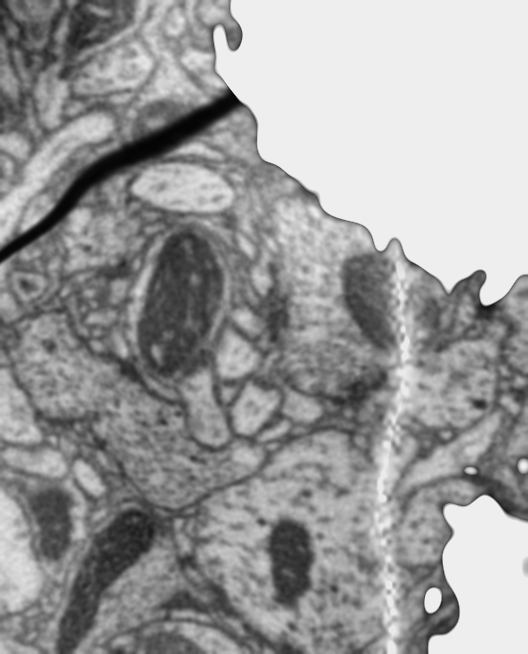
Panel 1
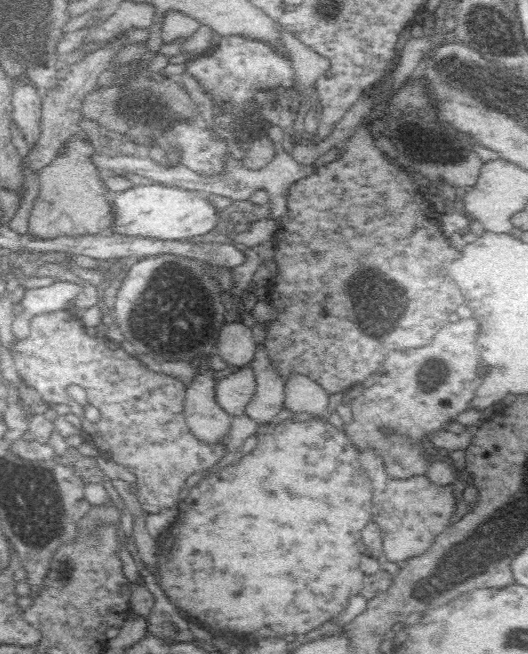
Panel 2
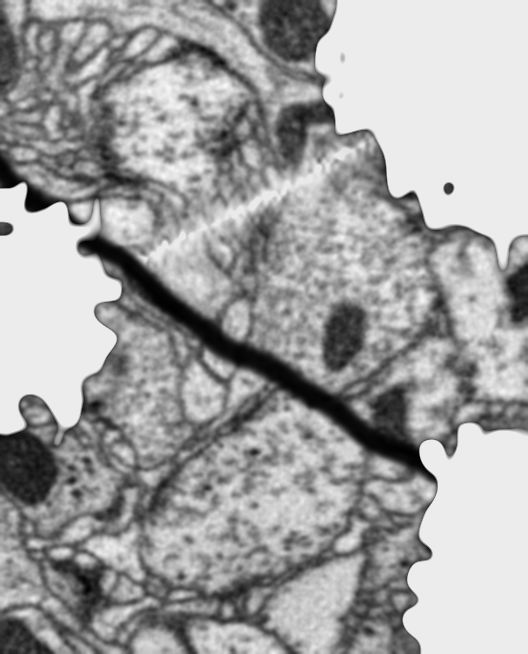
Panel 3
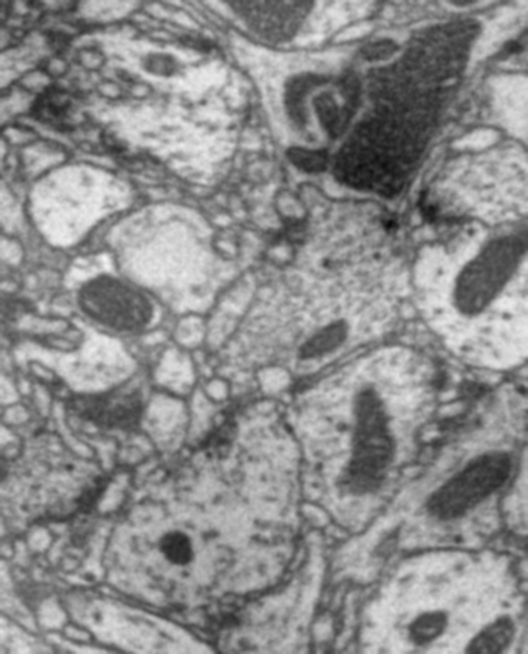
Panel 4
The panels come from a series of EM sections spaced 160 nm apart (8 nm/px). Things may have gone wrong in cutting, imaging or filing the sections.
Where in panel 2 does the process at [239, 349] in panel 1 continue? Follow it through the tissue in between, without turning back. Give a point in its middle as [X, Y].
[235, 345]

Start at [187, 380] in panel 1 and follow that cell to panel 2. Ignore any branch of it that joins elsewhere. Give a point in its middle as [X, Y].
[209, 423]

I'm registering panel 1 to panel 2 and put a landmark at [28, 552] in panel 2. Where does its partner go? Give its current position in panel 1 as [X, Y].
[28, 558]

